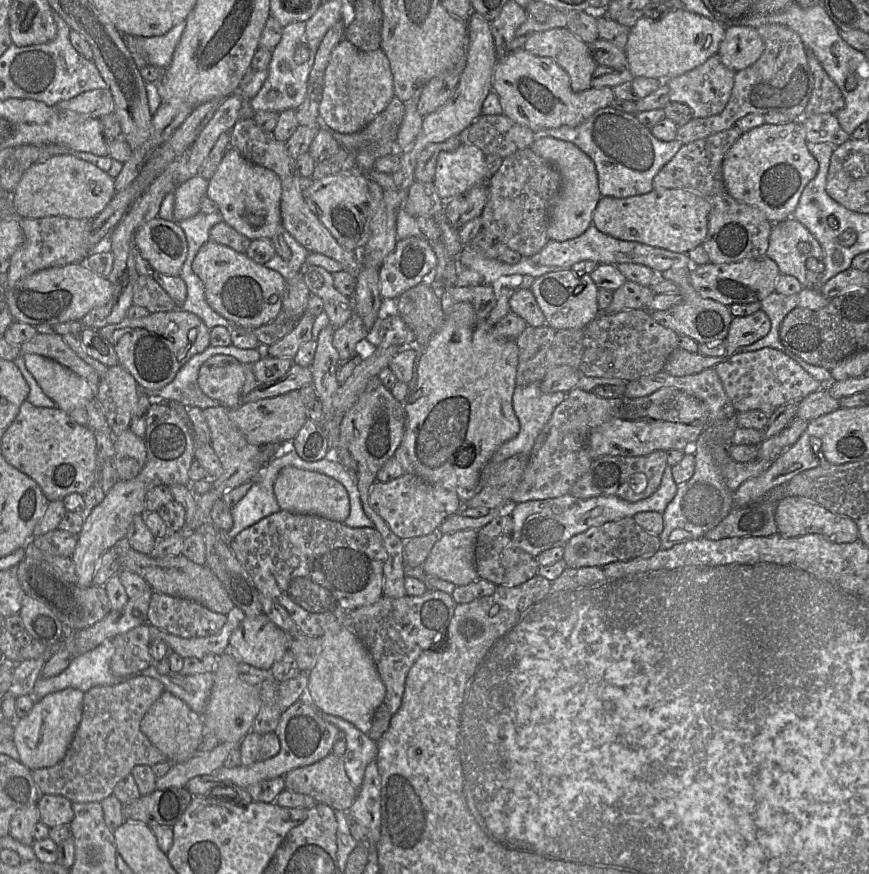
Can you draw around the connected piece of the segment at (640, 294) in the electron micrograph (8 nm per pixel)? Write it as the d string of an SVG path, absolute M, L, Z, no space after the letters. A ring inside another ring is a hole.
M626 280L622 286L613 291L613 298L610 305L605 311L601 311L600 313L646 309L653 295L654 292L650 287Z

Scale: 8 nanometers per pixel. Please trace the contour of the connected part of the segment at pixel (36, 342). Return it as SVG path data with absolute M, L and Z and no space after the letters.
M40 334L20 345L22 353L38 354L53 359L97 387L101 377L96 370L81 359L58 334Z

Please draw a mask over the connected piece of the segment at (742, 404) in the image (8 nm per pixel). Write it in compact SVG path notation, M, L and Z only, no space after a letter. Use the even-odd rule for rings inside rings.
M770 347L749 352L735 352L716 364L714 369L736 412L760 410L762 406L777 408L789 402L800 402L810 393L828 386L814 379L783 352Z

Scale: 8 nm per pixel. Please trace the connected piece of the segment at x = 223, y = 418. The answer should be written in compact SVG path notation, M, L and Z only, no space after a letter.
M224 406L207 407L203 409L210 430L210 444L220 460L222 473L217 479L212 480L212 486L208 492L197 496L197 509L191 526L188 528L184 526L184 528L179 531L184 537L188 533L191 533L192 530L201 532L201 526L205 522L211 521L210 512L215 501L222 498L225 492L255 479L263 466L260 465L260 446L249 444L246 441L244 435L230 421L228 410L229 408Z

